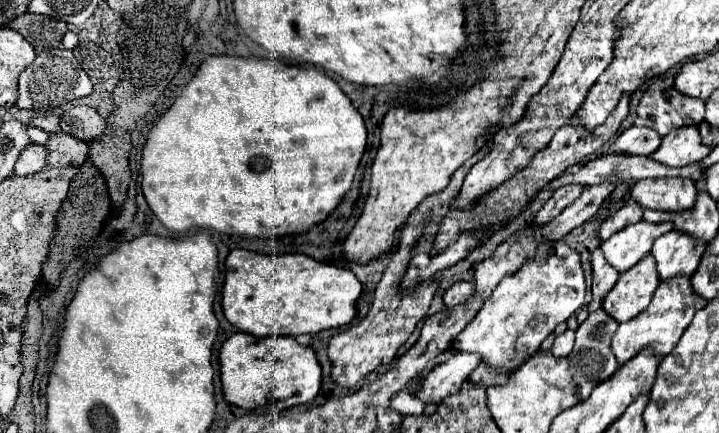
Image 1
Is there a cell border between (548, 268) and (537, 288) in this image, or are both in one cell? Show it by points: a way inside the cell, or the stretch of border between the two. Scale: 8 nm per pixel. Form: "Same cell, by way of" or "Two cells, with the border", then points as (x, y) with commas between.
Same cell, by way of (553, 287)

